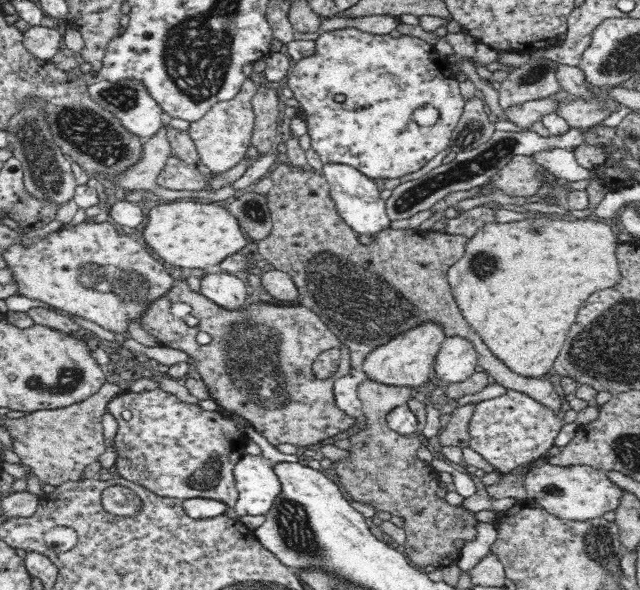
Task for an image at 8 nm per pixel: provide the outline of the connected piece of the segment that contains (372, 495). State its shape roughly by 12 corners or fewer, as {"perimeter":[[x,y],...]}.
{"perimeter":[[367,377],[365,427],[335,463],[354,501],[403,517],[417,569],[459,562],[473,512],[435,492],[420,435],[388,427],[409,386]]}

